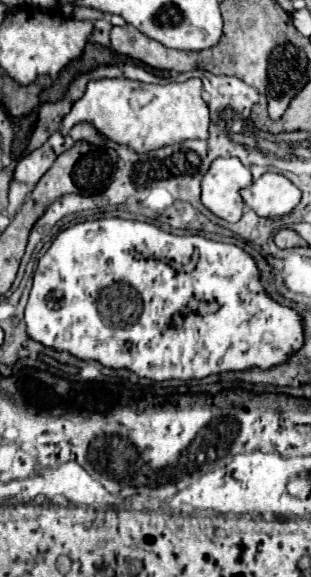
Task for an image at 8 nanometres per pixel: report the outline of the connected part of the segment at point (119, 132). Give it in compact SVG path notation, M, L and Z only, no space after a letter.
M100 78L86 86L86 92L62 120L62 134L78 122L92 122L106 138L126 144L136 152L148 152L184 140L208 138L208 104L202 100L202 80L190 78L182 84L144 84L128 78Z

